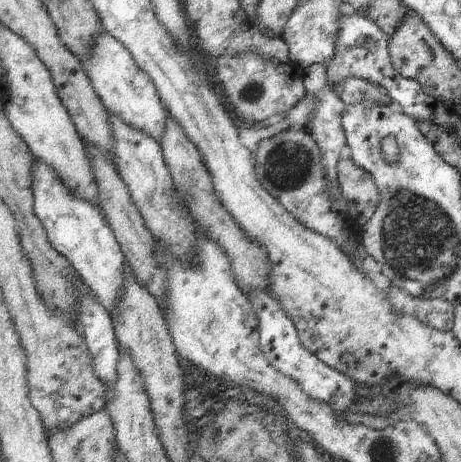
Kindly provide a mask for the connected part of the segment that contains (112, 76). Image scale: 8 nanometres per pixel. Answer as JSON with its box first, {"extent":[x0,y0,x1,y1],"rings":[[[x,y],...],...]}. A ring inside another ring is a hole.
{"extent":[81,29,168,141],"rings":[[[102,29],[95,38],[91,57],[81,63],[97,97],[109,114],[119,116],[127,125],[146,133],[155,141],[162,140],[168,111],[163,107],[151,78],[135,63],[120,41]]]}

